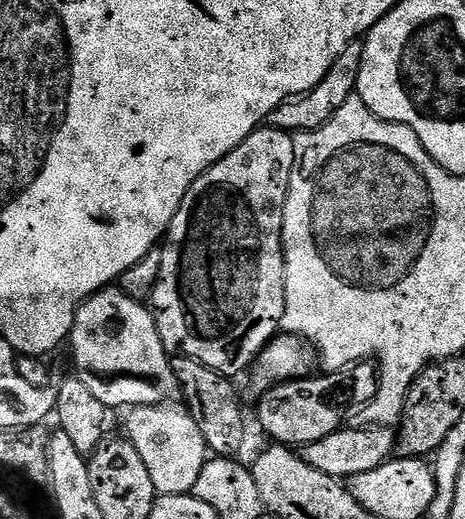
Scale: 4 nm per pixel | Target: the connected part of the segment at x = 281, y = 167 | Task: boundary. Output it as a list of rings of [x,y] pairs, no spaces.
[[[262,125],[239,148],[235,148],[223,160],[219,160],[183,196],[183,204],[179,204],[179,212],[175,212],[175,220],[169,226],[169,233],[163,239],[163,268],[159,272],[159,284],[155,284],[155,292],[151,299],[153,319],[157,325],[157,331],[161,337],[163,348],[170,356],[180,356],[199,360],[207,368],[219,372],[224,378],[236,379],[236,374],[241,374],[250,369],[256,363],[262,348],[273,338],[277,337],[281,330],[281,321],[285,315],[285,245],[283,244],[283,216],[287,204],[287,192],[291,172],[295,164],[294,135],[287,130],[277,130],[273,126]]]

